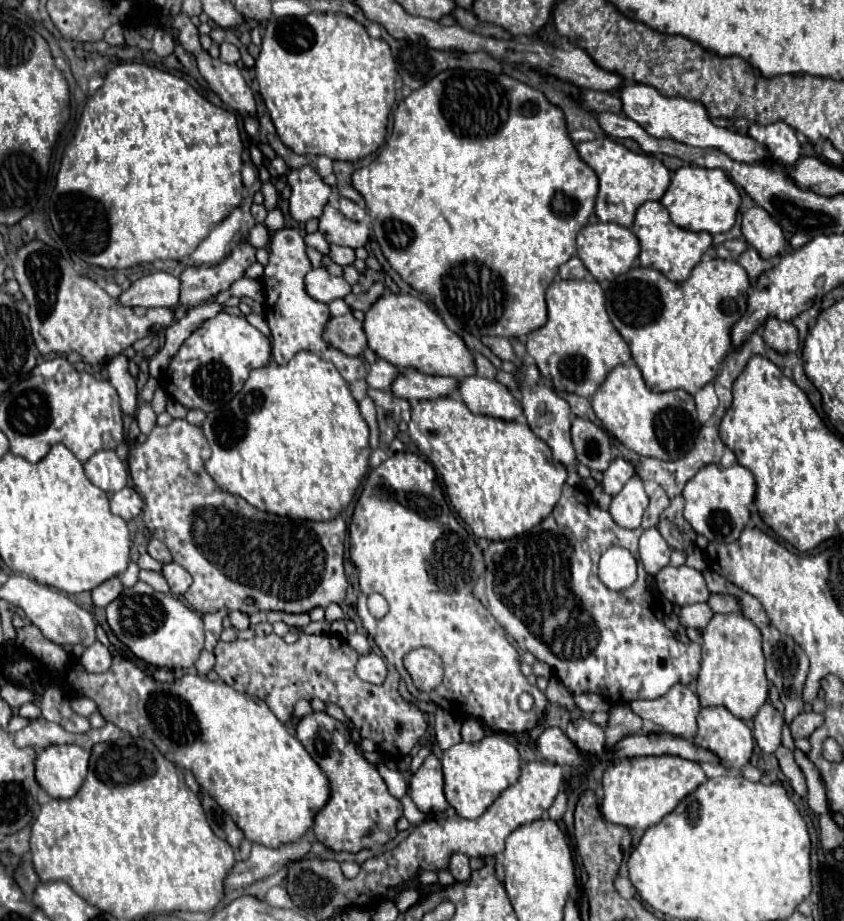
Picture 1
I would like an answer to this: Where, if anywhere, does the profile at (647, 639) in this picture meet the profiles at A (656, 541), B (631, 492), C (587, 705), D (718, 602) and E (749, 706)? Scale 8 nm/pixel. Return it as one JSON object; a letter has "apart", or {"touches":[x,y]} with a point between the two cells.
{"A":{"touches":[639,555]},"B":{"touches":[621,525]},"C":{"touches":[592,691]},"D":"apart","E":{"touches":[700,662]}}

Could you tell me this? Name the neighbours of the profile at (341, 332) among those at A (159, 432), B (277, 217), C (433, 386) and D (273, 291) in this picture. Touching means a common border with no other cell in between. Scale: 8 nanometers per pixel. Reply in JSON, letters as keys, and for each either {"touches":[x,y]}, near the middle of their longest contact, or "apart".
{"A":"apart","B":"apart","C":"apart","D":{"touches":[334,347]}}

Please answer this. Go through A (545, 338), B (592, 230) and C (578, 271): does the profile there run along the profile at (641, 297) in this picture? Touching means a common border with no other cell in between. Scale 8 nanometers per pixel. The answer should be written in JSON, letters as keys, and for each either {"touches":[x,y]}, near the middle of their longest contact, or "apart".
{"A":{"touches":[616,328]},"B":{"touches":[621,273]},"C":"apart"}

